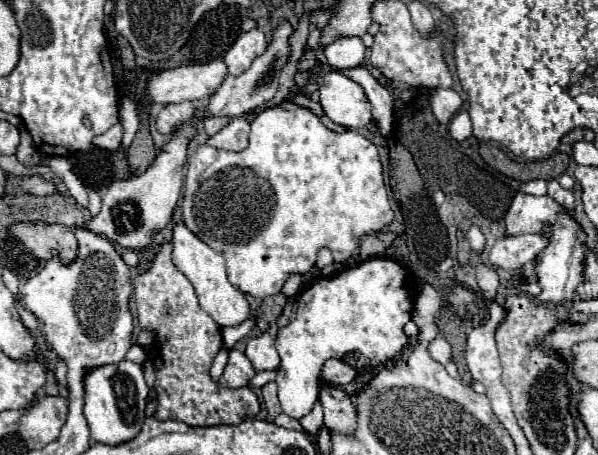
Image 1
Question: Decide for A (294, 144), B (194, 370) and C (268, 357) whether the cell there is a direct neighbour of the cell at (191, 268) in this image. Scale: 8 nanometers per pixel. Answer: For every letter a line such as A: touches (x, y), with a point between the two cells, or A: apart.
A: touches (216, 251)
B: touches (192, 287)
C: apart

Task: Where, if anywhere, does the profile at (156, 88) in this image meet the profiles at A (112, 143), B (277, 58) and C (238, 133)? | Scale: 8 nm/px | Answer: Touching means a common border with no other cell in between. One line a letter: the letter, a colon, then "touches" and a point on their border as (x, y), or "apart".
A: apart
B: touches (217, 89)
C: apart

